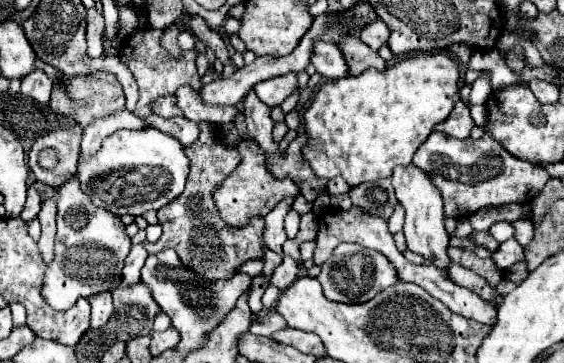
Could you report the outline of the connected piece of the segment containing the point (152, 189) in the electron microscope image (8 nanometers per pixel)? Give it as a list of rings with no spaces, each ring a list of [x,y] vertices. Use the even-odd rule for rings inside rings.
[[[157,128],[117,130],[105,138],[95,158],[79,160],[77,174],[81,178],[81,188],[97,206],[117,216],[141,216],[143,212],[159,210],[181,196],[189,174],[189,158],[185,156],[185,148],[177,138]],[[139,166],[155,166],[163,170],[147,170],[147,176],[143,176],[137,170]]]

